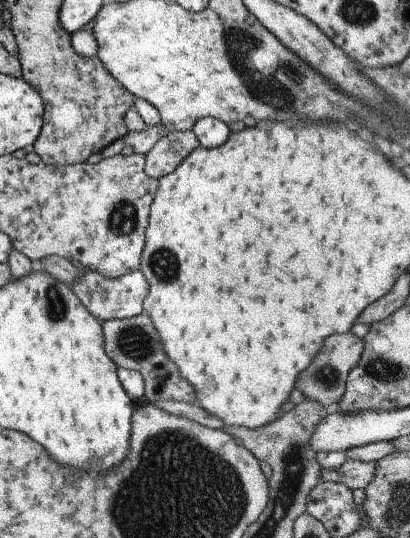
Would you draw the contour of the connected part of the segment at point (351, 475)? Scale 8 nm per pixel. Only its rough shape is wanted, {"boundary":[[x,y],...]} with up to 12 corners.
{"boundary":[[346,459],[337,469],[319,467],[321,482],[364,489],[375,463]]}

